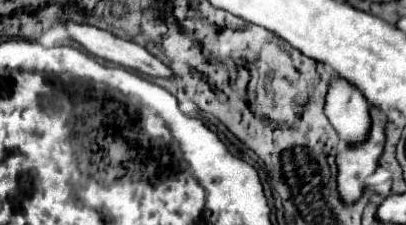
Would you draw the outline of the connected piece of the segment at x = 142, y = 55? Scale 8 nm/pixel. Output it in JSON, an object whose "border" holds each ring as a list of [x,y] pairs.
{"border":[[[67,23],[69,35],[81,43],[89,53],[95,57],[115,63],[125,69],[133,69],[135,73],[141,75],[151,75],[151,77],[173,77],[173,71],[167,69],[155,55],[151,55],[147,49],[141,45],[115,37],[109,31],[101,31],[91,25],[77,25],[77,23]]]}

